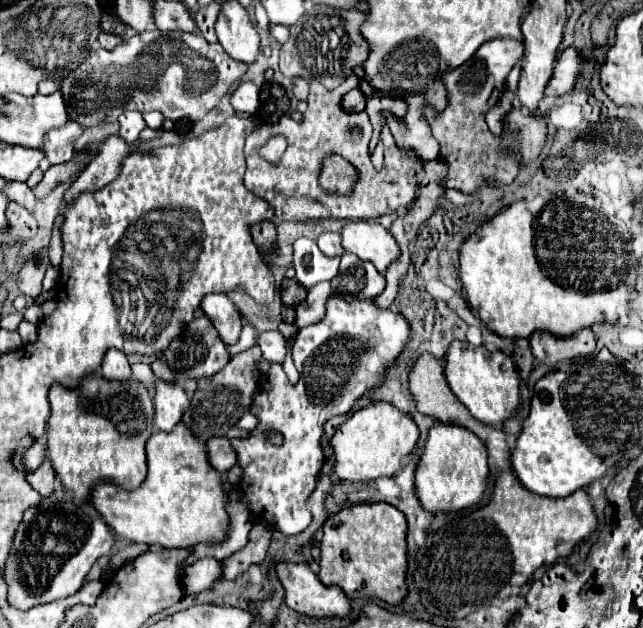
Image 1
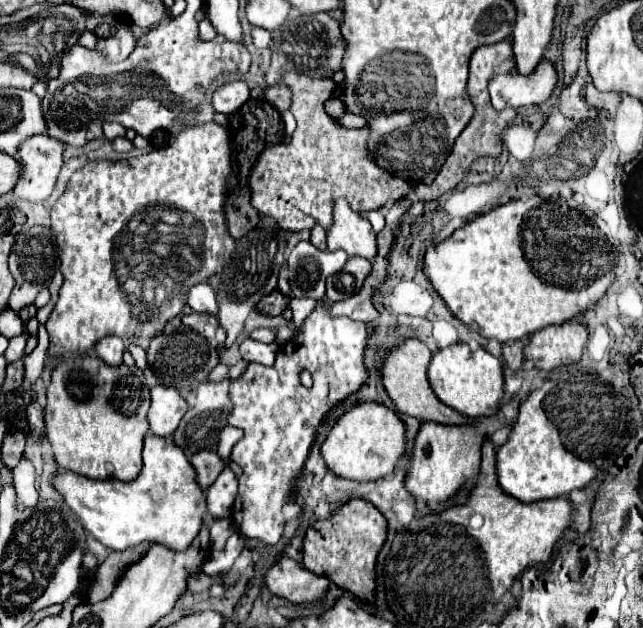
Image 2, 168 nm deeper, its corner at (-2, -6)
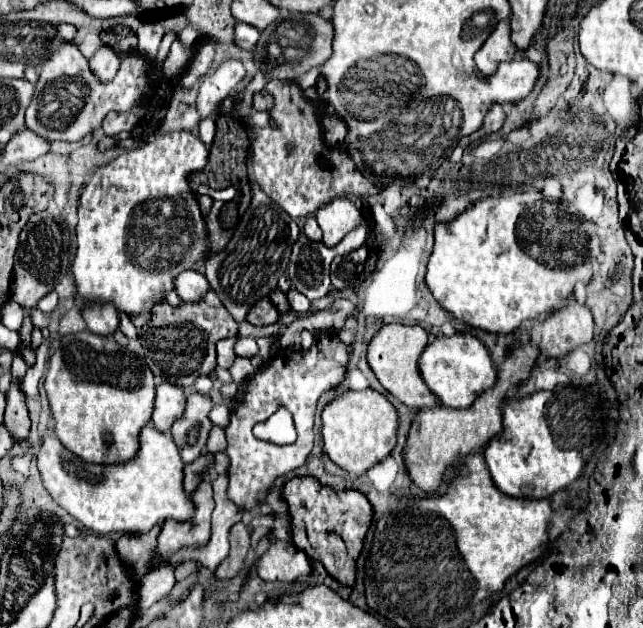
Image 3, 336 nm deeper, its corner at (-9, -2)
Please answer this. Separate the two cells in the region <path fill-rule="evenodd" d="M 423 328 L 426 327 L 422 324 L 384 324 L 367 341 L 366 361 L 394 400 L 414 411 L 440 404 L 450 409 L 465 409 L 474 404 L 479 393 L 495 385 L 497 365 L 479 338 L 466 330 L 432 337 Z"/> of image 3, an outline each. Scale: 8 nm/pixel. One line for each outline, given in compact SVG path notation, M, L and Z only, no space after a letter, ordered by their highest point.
M384 324L372 339L368 340L366 348L366 361L373 370L374 376L379 379L379 383L403 405L416 411L424 407L439 406L440 403L433 393L429 392L425 381L419 374L418 361L421 352L425 350L432 335L427 335L425 325L402 325Z
M457 330L449 336L440 333L438 337L433 335L418 361L419 374L429 392L437 397L441 406L450 409L465 409L473 405L477 395L492 388L497 380L497 365L486 345L472 333L463 331L461 333L461 330Z

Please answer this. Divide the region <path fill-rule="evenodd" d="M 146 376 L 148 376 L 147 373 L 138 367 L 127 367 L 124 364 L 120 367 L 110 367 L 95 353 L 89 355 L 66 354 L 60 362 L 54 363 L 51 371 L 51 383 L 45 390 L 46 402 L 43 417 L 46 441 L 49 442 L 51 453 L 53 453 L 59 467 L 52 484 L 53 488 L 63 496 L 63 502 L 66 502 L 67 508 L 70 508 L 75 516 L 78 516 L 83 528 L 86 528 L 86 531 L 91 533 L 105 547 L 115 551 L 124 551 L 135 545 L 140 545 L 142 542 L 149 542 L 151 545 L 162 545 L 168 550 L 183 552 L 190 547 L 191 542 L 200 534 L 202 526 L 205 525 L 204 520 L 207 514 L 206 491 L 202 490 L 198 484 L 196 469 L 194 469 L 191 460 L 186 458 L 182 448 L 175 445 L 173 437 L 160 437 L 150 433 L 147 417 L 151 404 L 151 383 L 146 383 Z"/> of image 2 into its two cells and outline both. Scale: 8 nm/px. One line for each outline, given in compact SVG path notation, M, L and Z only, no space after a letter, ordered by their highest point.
M95 353L89 355L66 354L61 358L60 362L54 363L51 371L51 383L45 390L46 402L44 404L44 422L46 441L51 446L51 453L53 453L56 464L59 469L64 469L68 472L77 473L77 475L84 475L94 480L107 481L109 479L117 479L117 481L130 482L138 477L143 466L143 443L144 438L151 432L148 423L148 411L151 404L151 383L146 383L147 373L138 367L127 367L122 364L120 367L110 367L97 357Z
M146 435L141 473L130 482L94 480L59 469L52 484L63 496L67 508L78 516L83 528L111 550L124 551L149 542L183 552L205 525L206 491L198 484L191 460L186 458L182 448L175 445L173 437Z

